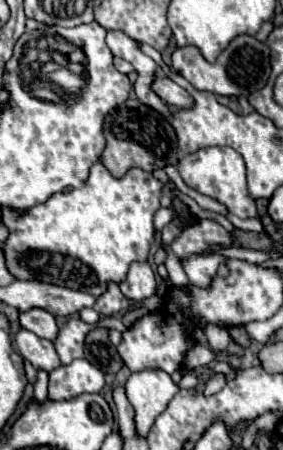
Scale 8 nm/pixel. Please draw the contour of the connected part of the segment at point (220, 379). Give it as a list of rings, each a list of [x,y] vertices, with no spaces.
[[[215,373],[215,377],[205,387],[205,395],[213,395],[213,393],[221,391],[225,387],[225,383],[227,383],[227,375],[225,373]]]

